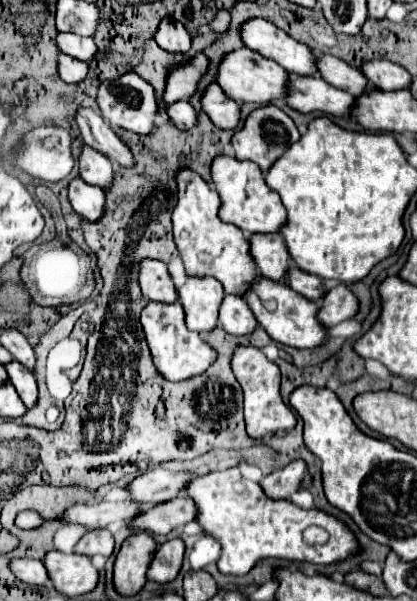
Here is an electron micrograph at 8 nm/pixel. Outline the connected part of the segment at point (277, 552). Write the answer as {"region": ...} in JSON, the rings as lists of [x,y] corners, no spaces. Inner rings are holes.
{"region":[[[238,467],[216,469],[198,475],[180,495],[186,495],[194,501],[198,509],[196,523],[202,527],[204,533],[208,533],[220,543],[222,555],[216,565],[220,573],[226,575],[246,575],[254,567],[254,563],[264,557],[328,565],[342,561],[358,551],[354,533],[342,521],[320,509],[300,509],[284,499],[282,501],[268,499],[266,495],[262,495],[258,483],[248,481],[240,475]],[[310,525],[320,525],[330,533],[326,545],[304,543],[302,531]]]}

